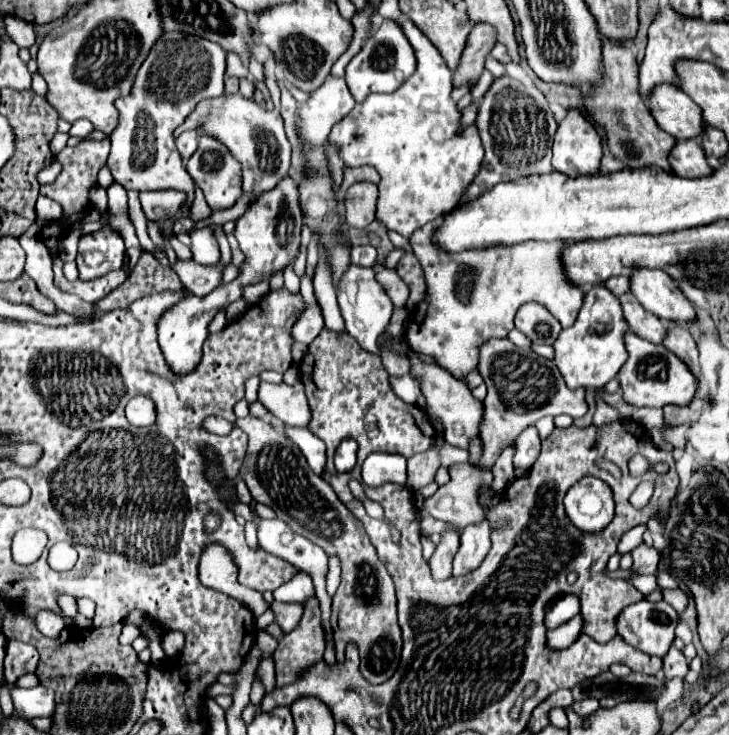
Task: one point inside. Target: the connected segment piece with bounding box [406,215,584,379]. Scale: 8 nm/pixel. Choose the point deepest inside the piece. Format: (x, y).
(472, 296)

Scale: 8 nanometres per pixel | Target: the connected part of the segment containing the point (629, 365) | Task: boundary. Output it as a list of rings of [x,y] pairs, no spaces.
[[[626,335],[624,341],[630,357],[620,369],[618,379],[622,395],[628,403],[632,403],[634,407],[664,407],[668,403],[684,405],[694,397],[696,379],[688,371],[688,367],[676,355],[672,355],[672,351],[668,351],[664,345],[648,343],[638,335]]]

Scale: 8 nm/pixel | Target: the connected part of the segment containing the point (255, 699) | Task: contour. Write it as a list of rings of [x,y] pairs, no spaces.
[[[254,675],[254,683],[252,683],[252,691],[250,691],[250,701],[258,707],[262,697],[264,697],[264,685],[262,685],[262,679],[260,679],[258,675]]]

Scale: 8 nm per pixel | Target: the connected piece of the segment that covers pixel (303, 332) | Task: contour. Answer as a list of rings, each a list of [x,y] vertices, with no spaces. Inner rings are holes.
[[[304,275],[300,283],[302,283],[300,295],[304,299],[304,311],[292,327],[292,337],[294,337],[294,341],[308,345],[324,327],[324,319],[322,319],[322,311],[320,311],[320,305],[316,301],[316,295],[312,289],[312,281]]]

